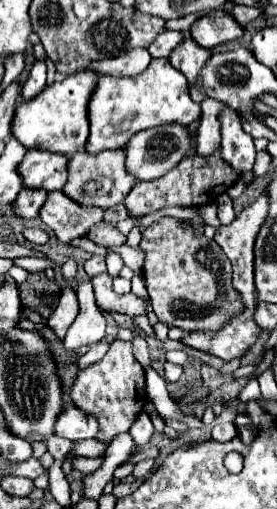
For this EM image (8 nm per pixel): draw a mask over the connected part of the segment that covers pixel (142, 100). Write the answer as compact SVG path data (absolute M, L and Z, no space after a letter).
M167 58L151 60L149 68L139 76L131 78L115 78L101 76L97 84L97 94L93 94L93 102L89 104L89 126L91 134L87 138L87 152L103 152L125 148L129 138L145 128L169 124L169 122L185 122L191 124L201 116L201 108L189 96L187 78L171 66Z

